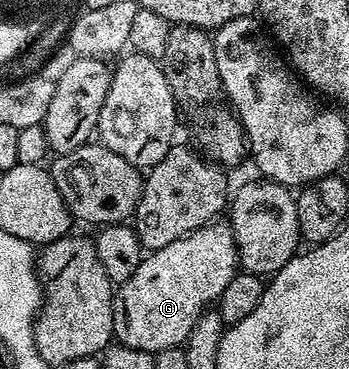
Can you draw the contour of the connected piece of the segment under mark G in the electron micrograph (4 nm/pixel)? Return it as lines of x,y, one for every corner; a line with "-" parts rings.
225,221
209,223
179,241
171,241
171,245
163,249
148,252
133,276
120,284
113,304
116,342
150,353
181,347
199,317
210,305
216,304
223,289
227,289
238,274
235,233

